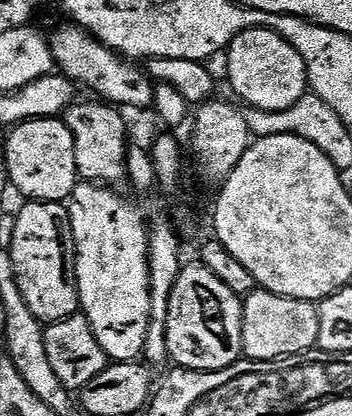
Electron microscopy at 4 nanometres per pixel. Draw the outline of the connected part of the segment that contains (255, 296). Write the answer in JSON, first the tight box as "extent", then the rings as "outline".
{"extent":[243,291,319,361],"outline":[[[256,291],[243,301],[243,352],[248,361],[275,361],[294,353],[305,353],[319,344],[318,308],[312,302]]]}

